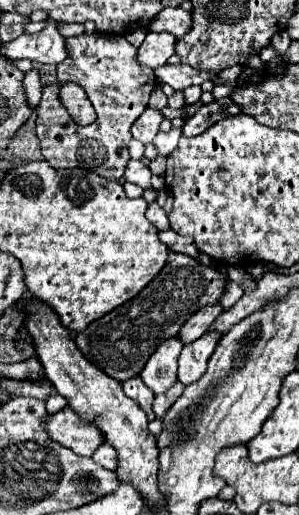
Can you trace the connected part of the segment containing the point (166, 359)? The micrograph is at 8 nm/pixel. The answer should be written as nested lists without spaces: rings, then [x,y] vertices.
[[[177,337],[167,339],[143,367],[141,379],[155,395],[165,393],[165,389],[177,381],[177,357],[181,353],[181,347],[183,343],[177,341]]]

